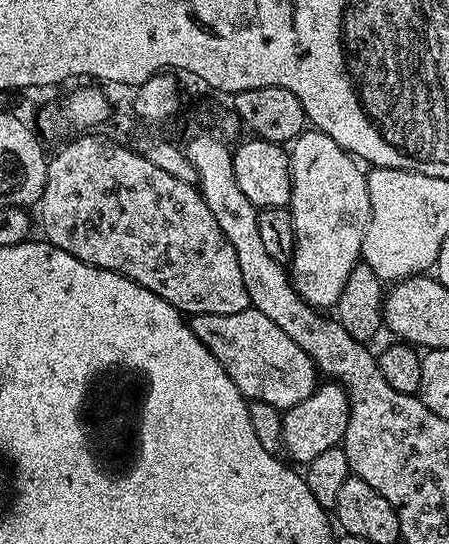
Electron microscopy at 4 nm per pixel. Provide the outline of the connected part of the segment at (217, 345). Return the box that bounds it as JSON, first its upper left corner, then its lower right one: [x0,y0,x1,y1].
[188,307,320,411]

